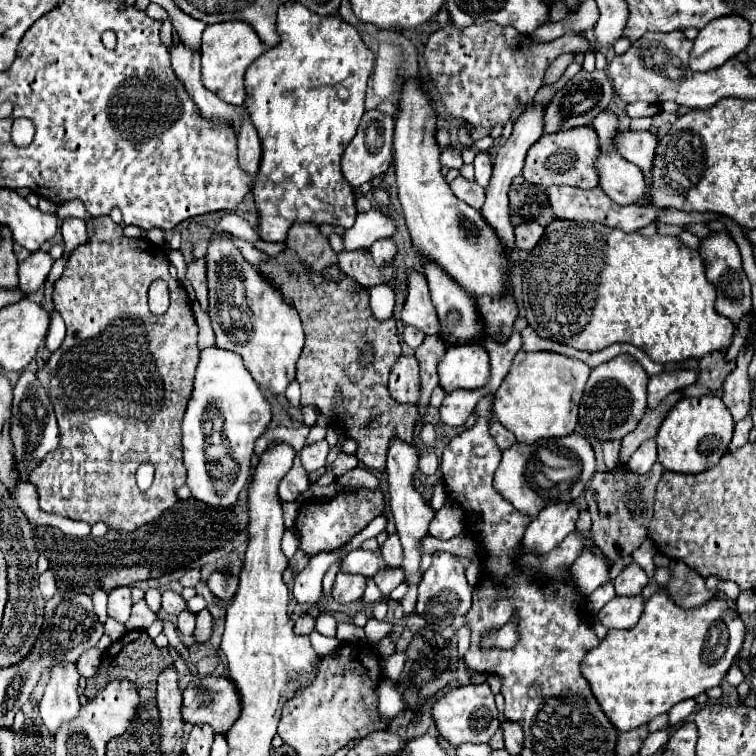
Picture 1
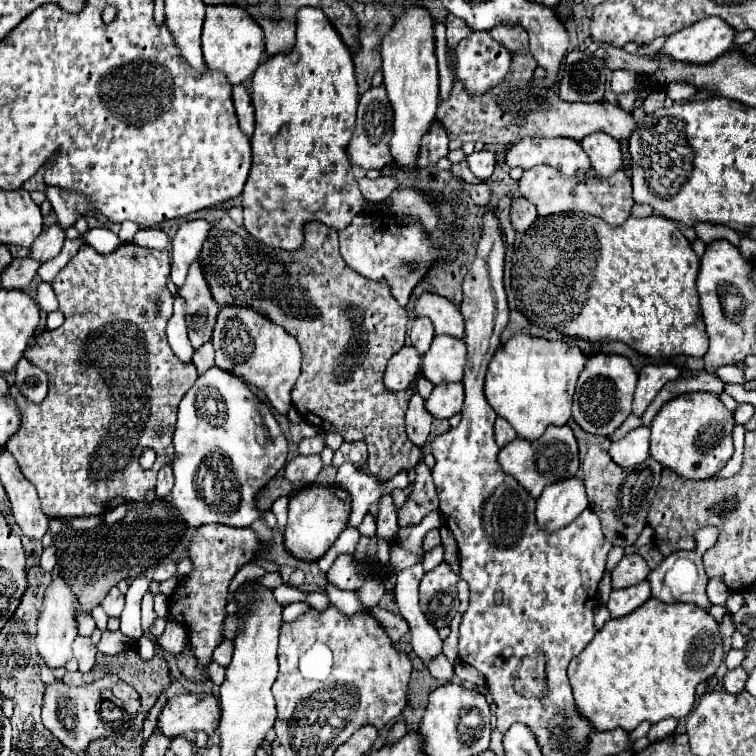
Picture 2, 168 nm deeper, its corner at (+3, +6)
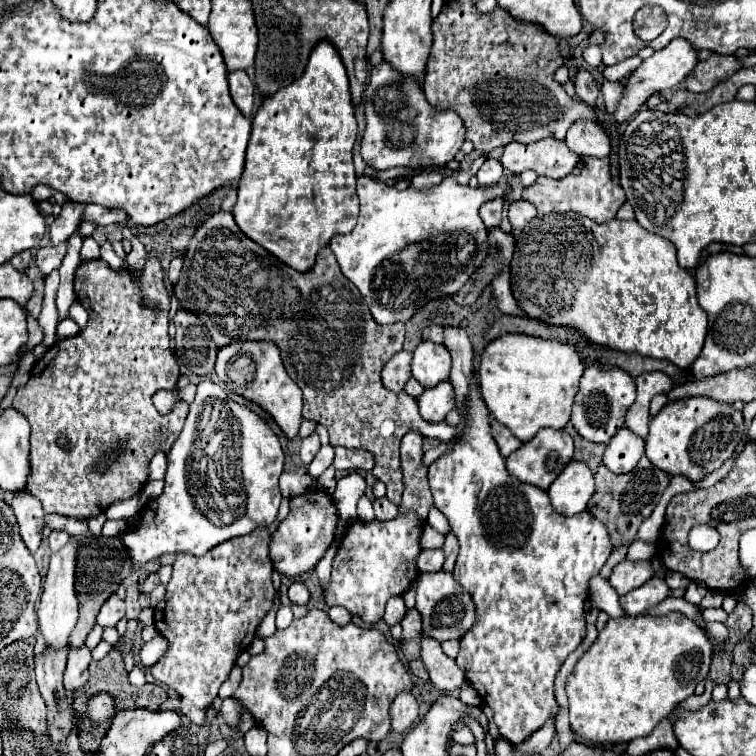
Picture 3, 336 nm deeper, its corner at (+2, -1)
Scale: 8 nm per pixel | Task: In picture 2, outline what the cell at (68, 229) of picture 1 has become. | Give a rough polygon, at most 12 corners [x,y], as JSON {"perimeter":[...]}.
{"perimeter":[[93,227],[81,239],[99,253],[121,245],[107,227]]}

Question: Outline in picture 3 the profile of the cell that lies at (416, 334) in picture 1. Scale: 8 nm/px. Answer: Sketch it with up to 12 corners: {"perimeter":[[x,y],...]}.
{"perimeter":[[442,326],[424,328],[424,340],[442,344]]}

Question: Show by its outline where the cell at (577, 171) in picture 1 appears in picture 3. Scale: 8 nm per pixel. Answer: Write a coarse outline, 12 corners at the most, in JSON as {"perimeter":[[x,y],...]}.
{"perimeter":[[562,140],[506,144],[500,162],[510,174],[534,170],[564,178],[578,154]]}

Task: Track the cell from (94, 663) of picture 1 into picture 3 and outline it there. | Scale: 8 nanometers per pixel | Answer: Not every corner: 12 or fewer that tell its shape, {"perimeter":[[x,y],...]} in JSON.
{"perimeter":[[68,650],[64,688],[76,690],[88,678],[90,650]]}

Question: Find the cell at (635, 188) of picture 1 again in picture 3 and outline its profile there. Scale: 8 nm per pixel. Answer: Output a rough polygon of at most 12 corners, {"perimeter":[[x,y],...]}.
{"perimeter":[[576,120],[564,142],[578,156],[606,158],[610,140],[594,120]]}

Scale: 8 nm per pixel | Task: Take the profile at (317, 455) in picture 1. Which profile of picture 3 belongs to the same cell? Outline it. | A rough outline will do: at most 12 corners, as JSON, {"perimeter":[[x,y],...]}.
{"perimeter":[[318,434],[302,440],[300,458],[310,464],[320,450]]}

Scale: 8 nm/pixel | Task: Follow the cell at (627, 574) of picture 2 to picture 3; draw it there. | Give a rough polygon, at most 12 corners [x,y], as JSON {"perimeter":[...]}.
{"perimeter":[[622,560],[610,584],[622,596],[654,576],[650,562]]}

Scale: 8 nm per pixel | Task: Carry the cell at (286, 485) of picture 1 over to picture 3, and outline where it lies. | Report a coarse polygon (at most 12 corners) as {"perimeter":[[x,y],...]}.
{"perimeter":[[322,446],[308,466],[308,474],[318,478],[334,458],[334,448]]}

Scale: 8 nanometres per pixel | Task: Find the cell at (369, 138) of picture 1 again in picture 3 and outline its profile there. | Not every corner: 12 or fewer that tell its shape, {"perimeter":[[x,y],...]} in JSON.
{"perimeter":[[386,60],[364,94],[376,172],[446,166],[466,140],[452,110]]}

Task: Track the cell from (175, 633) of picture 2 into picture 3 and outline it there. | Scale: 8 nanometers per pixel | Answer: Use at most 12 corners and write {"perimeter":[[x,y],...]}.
{"perimeter":[[156,636],[140,650],[140,666],[150,668],[166,652],[166,638]]}

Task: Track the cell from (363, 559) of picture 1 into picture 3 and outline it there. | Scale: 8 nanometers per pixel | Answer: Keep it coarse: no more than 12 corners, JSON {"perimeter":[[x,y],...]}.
{"perimeter":[[422,550],[420,572],[440,570],[446,556],[442,550]]}

